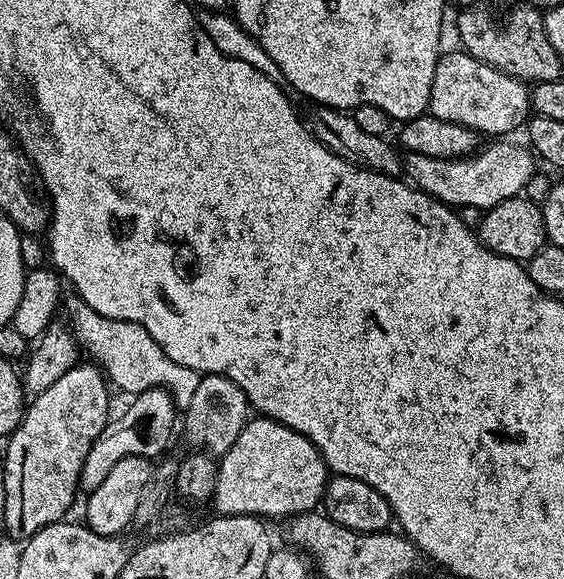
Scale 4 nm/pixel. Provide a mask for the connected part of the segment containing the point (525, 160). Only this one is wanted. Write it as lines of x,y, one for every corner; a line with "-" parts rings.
490,141
486,148
475,150
473,153
463,155
461,159
441,159
440,157
428,157
427,155
407,154
404,159
404,175
413,186
425,195
430,195
434,199
439,199
455,209
462,207
482,207
489,209
500,205
500,201
508,201
521,196
526,187
526,182
534,175
534,163
536,159
525,146
517,147
510,141

